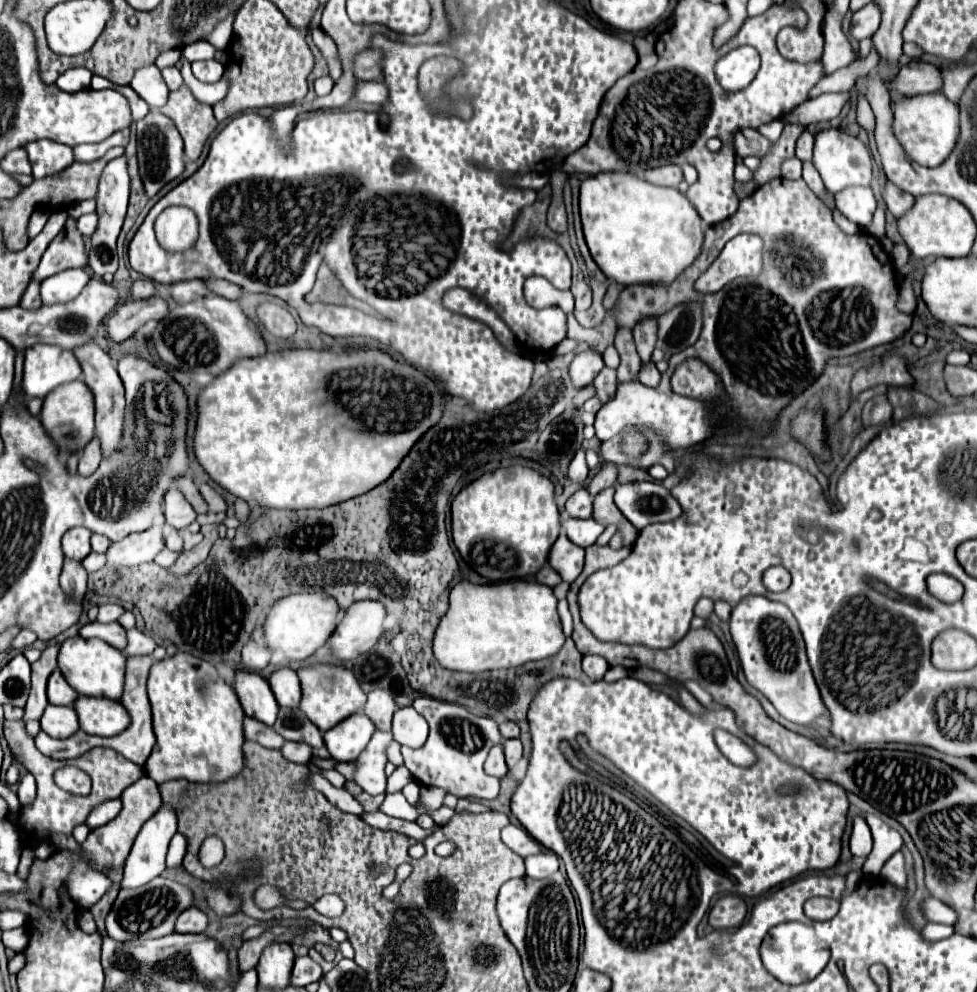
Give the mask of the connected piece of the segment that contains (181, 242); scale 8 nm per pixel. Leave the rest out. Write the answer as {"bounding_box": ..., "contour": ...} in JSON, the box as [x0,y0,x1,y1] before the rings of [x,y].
{"bounding_box":[156,206,198,252],"contour":[[[186,206],[166,208],[156,224],[156,240],[168,252],[184,252],[196,244],[198,238],[198,218]]]}

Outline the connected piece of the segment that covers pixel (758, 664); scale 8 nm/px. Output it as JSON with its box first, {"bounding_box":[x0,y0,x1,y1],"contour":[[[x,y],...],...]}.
{"bounding_box":[730,596,826,724],"contour":[[[762,596],[742,598],[742,602],[732,608],[730,634],[748,684],[762,692],[786,720],[794,724],[812,724],[818,716],[826,714],[796,618],[784,604]]]}

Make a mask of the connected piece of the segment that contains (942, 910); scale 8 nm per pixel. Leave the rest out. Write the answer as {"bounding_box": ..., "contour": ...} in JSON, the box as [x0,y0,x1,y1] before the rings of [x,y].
{"bounding_box":[924,898,956,924],"contour":[[[928,898],[924,902],[924,914],[932,922],[942,922],[942,924],[956,924],[956,912],[950,910],[946,904],[942,904],[936,898]]]}

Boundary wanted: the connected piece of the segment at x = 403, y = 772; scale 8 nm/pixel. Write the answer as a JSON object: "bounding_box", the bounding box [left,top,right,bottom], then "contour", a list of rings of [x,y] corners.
{"bounding_box":[387,766,413,793],"contour":[[[399,766],[387,778],[387,793],[394,793],[401,791],[404,786],[413,780],[413,776],[405,766]]]}

